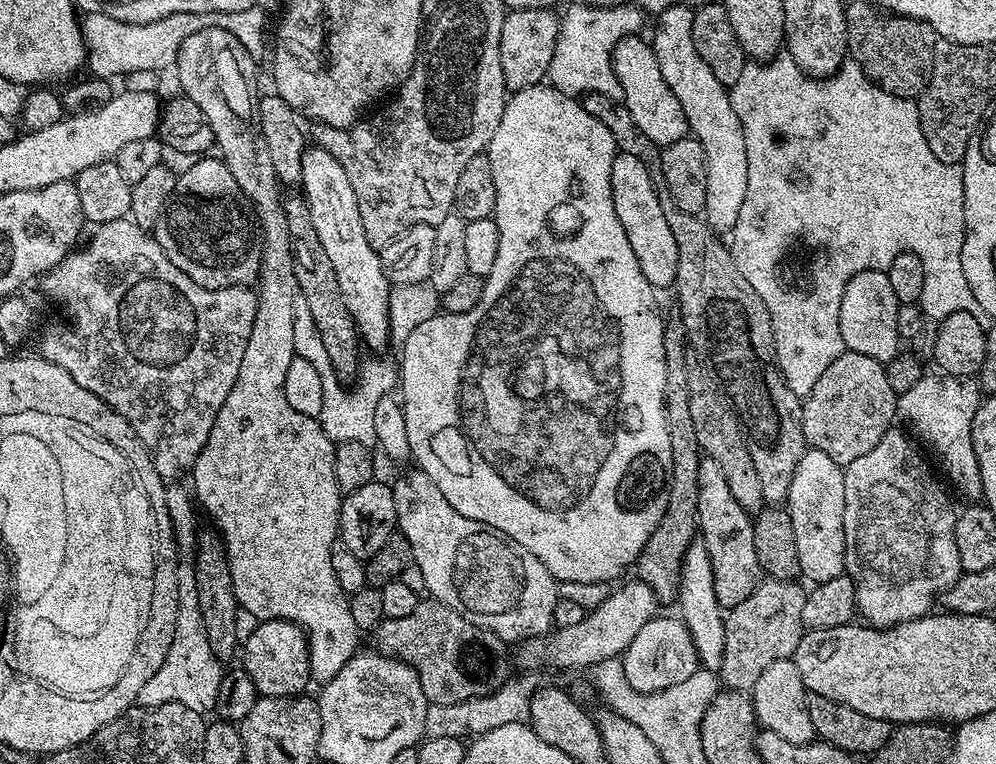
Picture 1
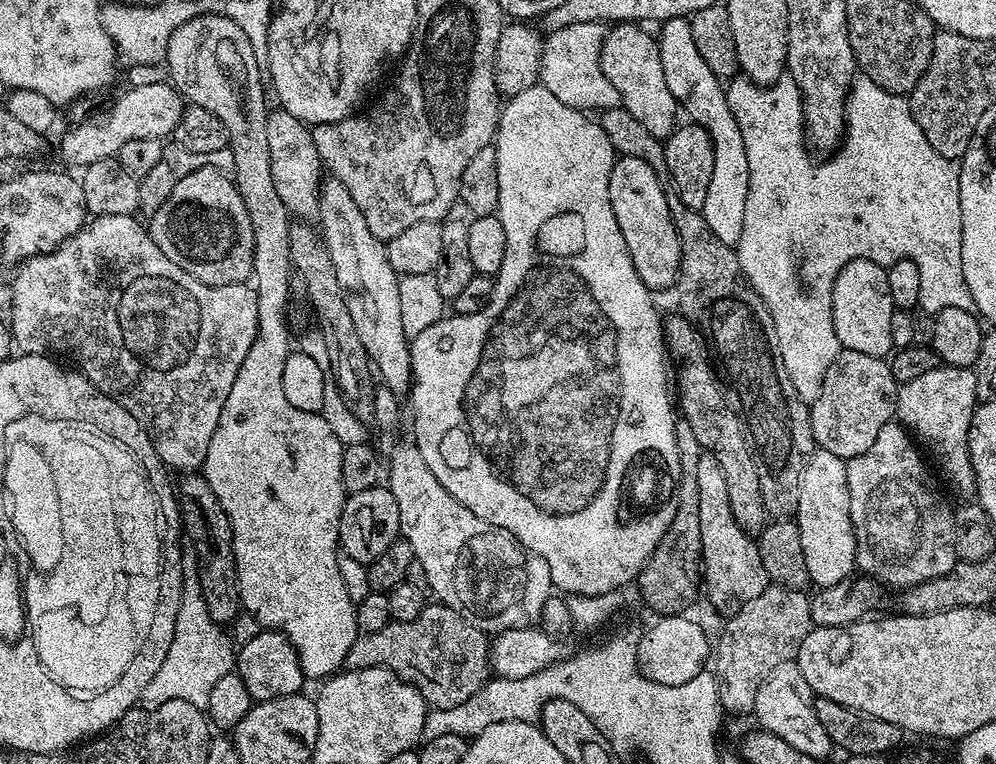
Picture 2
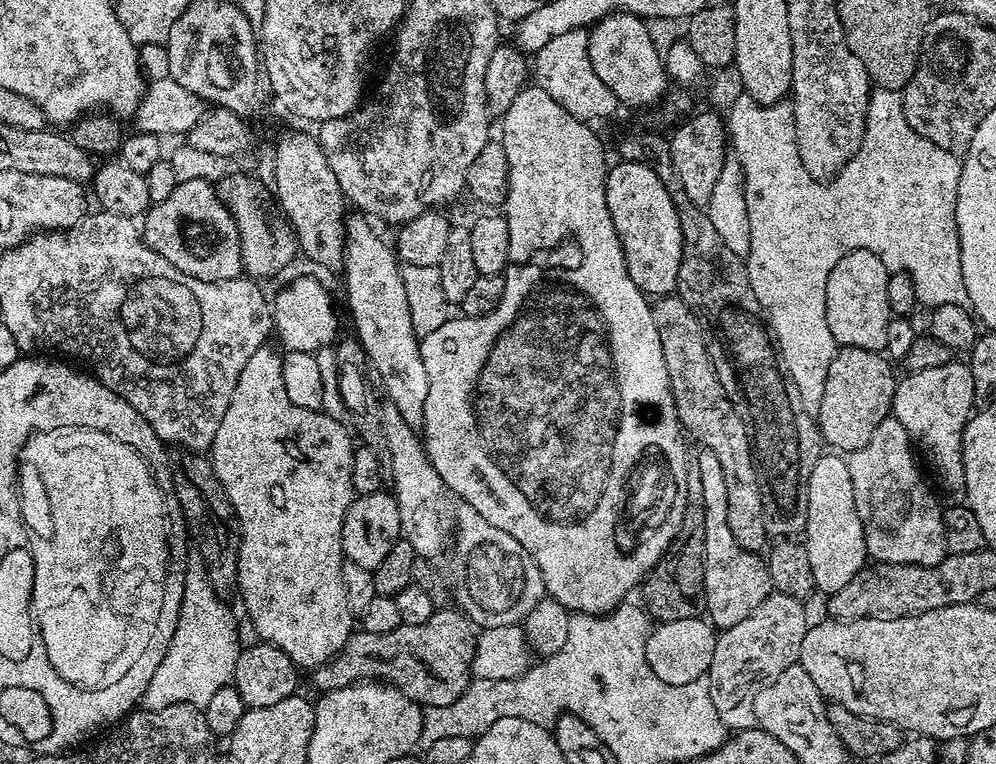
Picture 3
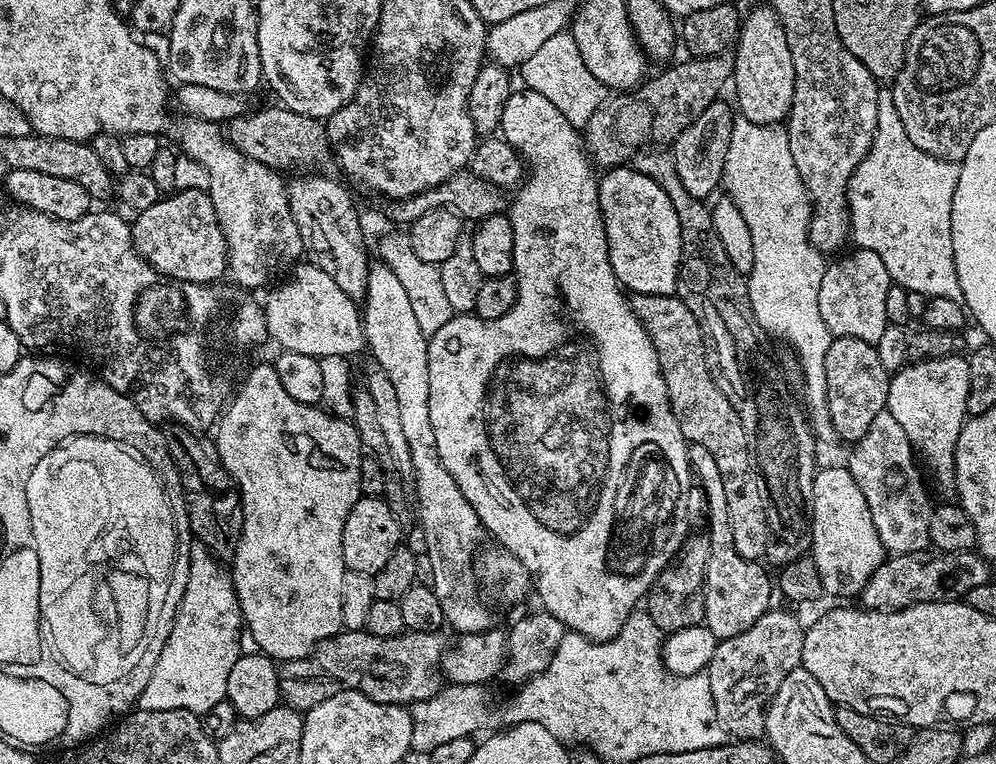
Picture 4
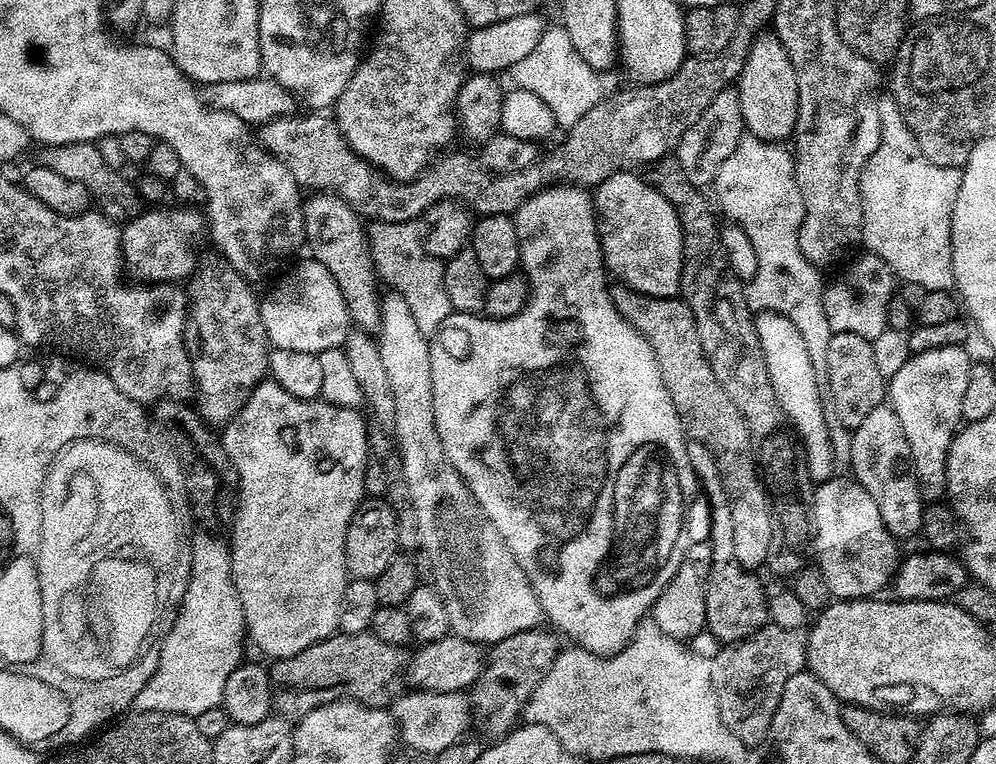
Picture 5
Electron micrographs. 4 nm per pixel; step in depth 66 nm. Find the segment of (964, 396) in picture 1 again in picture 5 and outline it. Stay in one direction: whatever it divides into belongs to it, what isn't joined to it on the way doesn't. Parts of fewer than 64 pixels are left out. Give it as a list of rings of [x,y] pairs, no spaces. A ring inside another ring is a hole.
[[[955,344],[938,346],[938,350],[913,352],[898,374],[891,376],[886,384],[887,403],[894,414],[898,414],[898,422],[902,422],[906,442],[910,442],[912,451],[912,469],[920,482],[922,495],[928,502],[943,501],[948,490],[948,447],[962,424],[962,397],[974,363],[966,349],[964,344]]]

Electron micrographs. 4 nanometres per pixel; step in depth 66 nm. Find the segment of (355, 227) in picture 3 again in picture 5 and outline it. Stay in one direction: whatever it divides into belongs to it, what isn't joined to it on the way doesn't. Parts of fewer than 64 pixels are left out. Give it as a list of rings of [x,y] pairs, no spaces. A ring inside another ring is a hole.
[[[389,291],[380,301],[378,343],[386,375],[390,377],[390,387],[394,389],[394,422],[390,428],[396,446],[400,449],[402,470],[406,486],[410,490],[410,502],[414,502],[417,514],[418,534],[421,541],[429,540],[432,543],[430,576],[434,587],[446,602],[451,635],[466,638],[472,644],[491,646],[502,638],[510,638],[510,634],[541,627],[544,611],[538,602],[538,594],[534,594],[532,583],[528,581],[528,575],[514,558],[510,546],[506,546],[502,534],[498,534],[494,522],[486,518],[482,506],[478,506],[474,494],[468,489],[458,470],[454,470],[450,458],[446,458],[446,450],[442,450],[442,442],[434,426],[434,386],[430,378],[428,349],[430,340],[422,334],[422,330],[418,330],[418,322],[414,322],[414,314],[410,314],[406,300],[393,291]]]

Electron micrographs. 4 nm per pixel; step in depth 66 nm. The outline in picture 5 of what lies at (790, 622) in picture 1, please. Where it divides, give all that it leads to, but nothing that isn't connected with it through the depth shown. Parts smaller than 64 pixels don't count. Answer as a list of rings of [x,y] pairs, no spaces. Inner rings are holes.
[[[769,622],[764,625],[760,631],[756,632],[749,640],[740,640],[736,644],[726,644],[719,649],[716,657],[712,658],[712,681],[714,682],[714,690],[718,698],[718,710],[722,714],[722,722],[726,722],[726,730],[730,730],[730,734],[734,734],[734,738],[738,738],[742,743],[749,746],[760,746],[763,740],[769,739],[772,730],[772,719],[774,718],[774,710],[778,710],[778,702],[782,698],[782,690],[786,686],[786,682],[790,682],[790,678],[794,678],[794,674],[805,671],[806,657],[808,654],[808,646],[805,637],[794,629],[784,629],[782,626]]]

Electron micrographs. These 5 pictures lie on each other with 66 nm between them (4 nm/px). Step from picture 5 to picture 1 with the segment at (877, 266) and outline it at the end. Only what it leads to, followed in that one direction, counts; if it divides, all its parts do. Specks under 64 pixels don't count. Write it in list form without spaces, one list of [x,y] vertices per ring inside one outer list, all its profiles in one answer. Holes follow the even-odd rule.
[[[871,268],[854,274],[854,278],[846,282],[838,310],[838,330],[842,334],[845,349],[866,354],[866,358],[874,358],[882,365],[889,364],[902,351],[902,341],[898,334],[900,305],[898,294],[894,294],[894,289],[890,287],[887,271]]]

